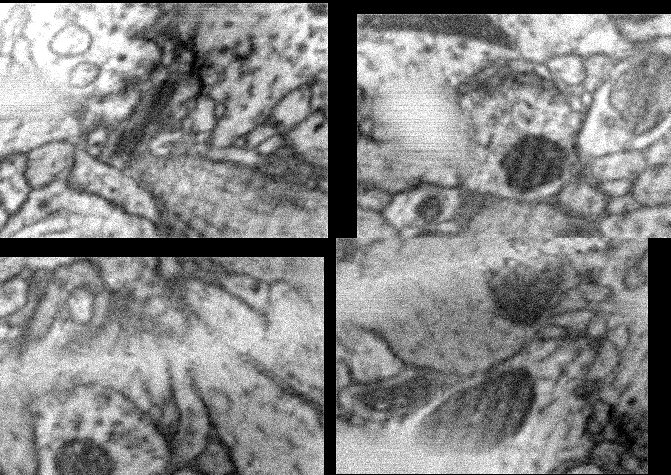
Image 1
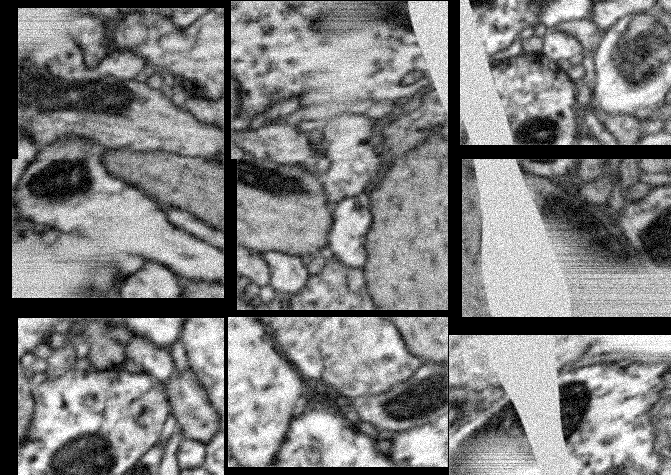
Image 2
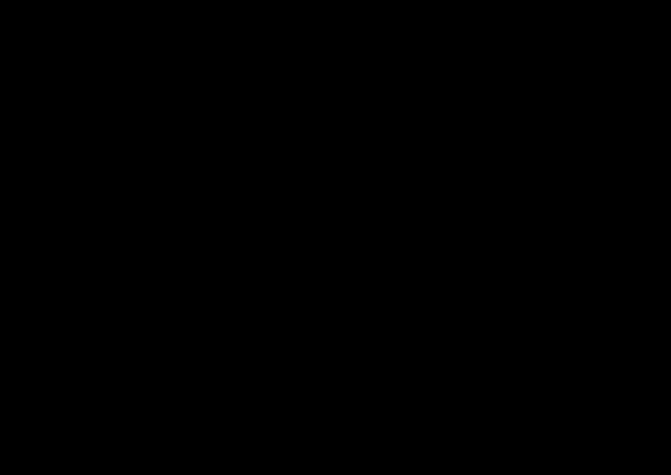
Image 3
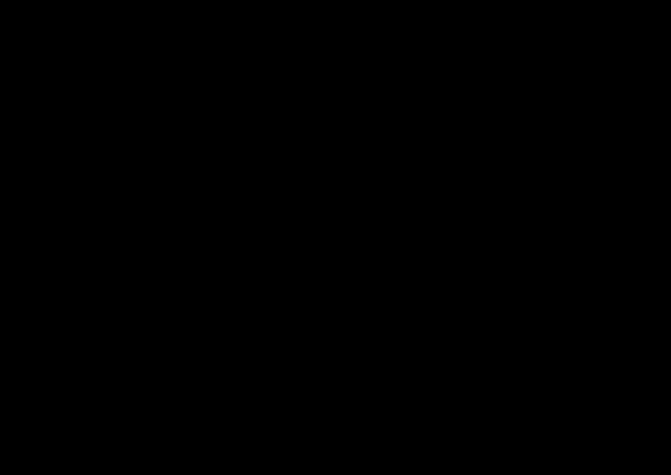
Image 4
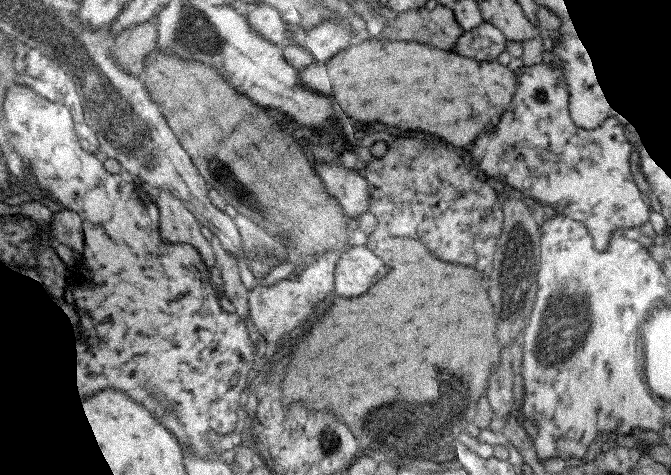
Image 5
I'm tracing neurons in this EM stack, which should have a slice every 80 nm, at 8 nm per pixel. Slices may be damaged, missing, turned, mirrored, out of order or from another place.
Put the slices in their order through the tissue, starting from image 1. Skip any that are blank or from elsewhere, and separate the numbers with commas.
1, 2, 5

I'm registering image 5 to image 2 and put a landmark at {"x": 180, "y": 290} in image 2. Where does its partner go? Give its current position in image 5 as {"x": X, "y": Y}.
{"x": 341, "y": 59}

